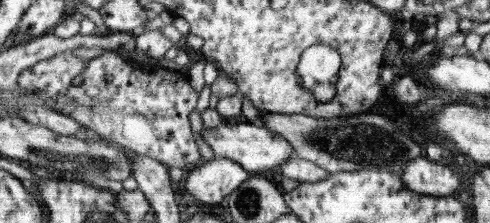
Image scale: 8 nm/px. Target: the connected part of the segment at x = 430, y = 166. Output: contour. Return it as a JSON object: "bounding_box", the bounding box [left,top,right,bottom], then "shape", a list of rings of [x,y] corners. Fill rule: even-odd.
{"bounding_box":[400,157,461,198],"shape":[[[426,157],[410,160],[404,166],[400,178],[408,190],[434,198],[455,196],[461,189],[458,176],[450,168]]]}

